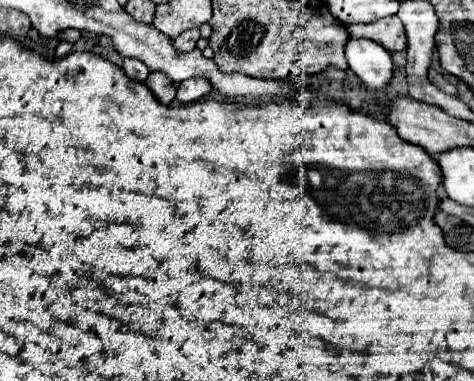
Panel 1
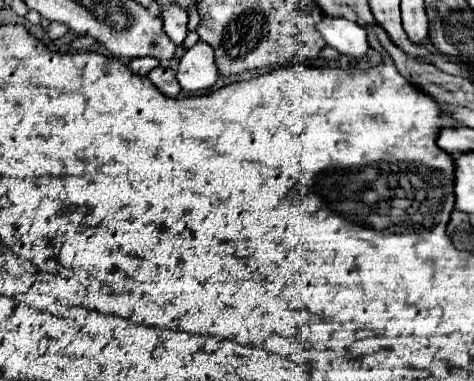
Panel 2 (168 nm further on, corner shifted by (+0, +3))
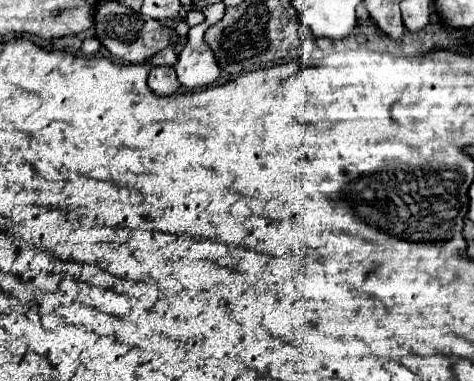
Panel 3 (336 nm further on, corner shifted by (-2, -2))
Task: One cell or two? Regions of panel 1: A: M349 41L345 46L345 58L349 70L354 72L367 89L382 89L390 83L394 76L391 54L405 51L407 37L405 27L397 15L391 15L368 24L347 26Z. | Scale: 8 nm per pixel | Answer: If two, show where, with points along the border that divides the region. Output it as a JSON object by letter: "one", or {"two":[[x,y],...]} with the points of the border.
{"A":{"two":[[349,36],[366,37],[375,40],[390,54]]}}

